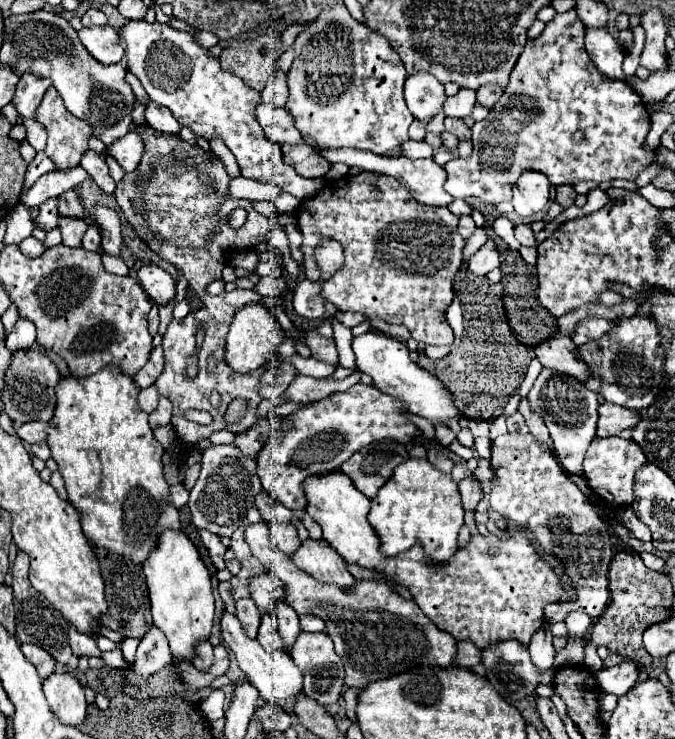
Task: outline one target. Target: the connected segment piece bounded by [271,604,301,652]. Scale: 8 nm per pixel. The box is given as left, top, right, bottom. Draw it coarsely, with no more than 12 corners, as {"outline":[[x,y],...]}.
{"outline":[[273,606],[279,618],[283,652],[291,652],[301,634],[299,616],[291,606]]}

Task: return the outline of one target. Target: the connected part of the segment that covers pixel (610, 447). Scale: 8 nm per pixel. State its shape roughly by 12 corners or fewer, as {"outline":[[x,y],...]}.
{"outline":[[595,438],[587,484],[609,504],[631,504],[647,456],[635,440]]}

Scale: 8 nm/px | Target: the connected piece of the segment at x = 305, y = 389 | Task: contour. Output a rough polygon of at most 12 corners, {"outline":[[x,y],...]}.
{"outline":[[353,372],[343,380],[297,374],[283,398],[297,404],[347,392],[357,382]]}

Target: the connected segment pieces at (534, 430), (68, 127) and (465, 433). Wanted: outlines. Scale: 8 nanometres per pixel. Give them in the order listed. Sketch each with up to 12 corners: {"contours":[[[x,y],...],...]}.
{"contours":[[[527,400],[519,402],[519,412],[529,432],[541,446],[553,450],[553,440],[539,414],[529,410]],[[53,88],[37,122],[47,128],[45,154],[55,168],[77,166],[91,126],[69,114]],[[469,421],[459,422],[461,431],[456,439],[473,448],[473,435],[469,430]]]}

